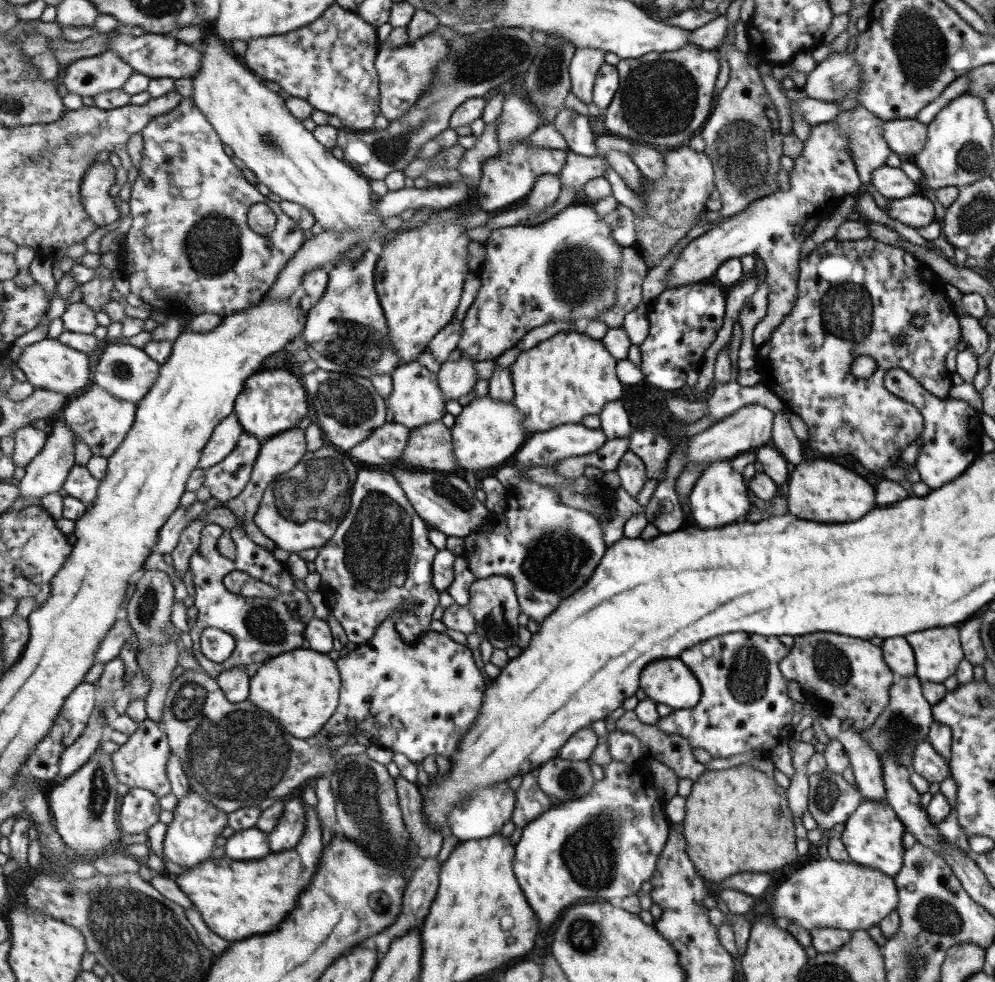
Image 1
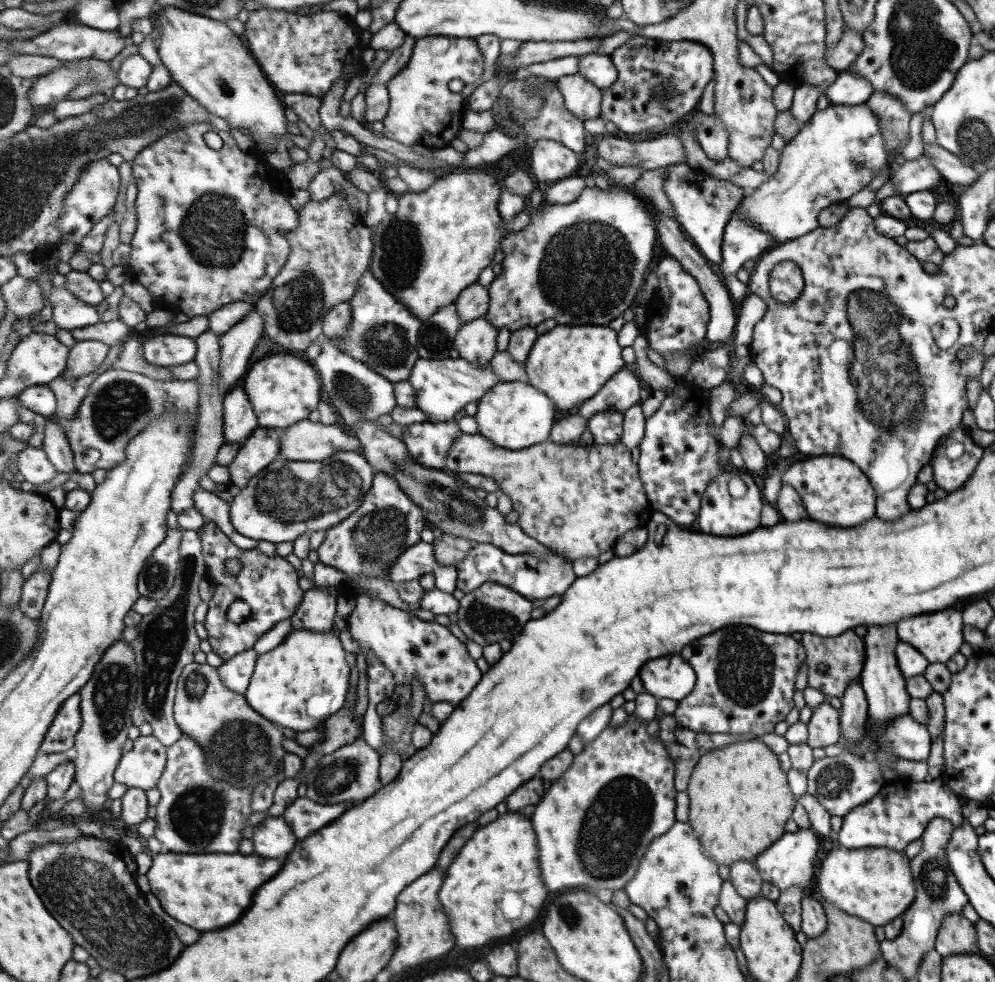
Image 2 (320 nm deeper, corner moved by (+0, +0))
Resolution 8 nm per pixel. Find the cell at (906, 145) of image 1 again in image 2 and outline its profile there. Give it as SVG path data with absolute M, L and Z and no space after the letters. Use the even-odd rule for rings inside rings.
M924 144L923 155L931 159L931 164L939 171L944 182L951 184L973 184L978 179L978 172L962 163L957 156L937 144Z

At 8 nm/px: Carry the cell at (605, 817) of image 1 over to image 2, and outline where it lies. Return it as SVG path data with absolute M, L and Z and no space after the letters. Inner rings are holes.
M633 712L631 715L627 716L625 724L618 727L607 727L597 739L584 745L583 752L575 755L571 768L567 769L567 772L565 772L557 782L552 783L542 802L535 807L530 819L533 821L535 834L537 834L538 837L541 852L539 862L540 864L543 864L543 878L545 878L545 884L549 886L551 892L563 892L563 890L583 888L583 886L591 886L589 892L602 888L612 891L619 890L619 888L625 890L626 884L634 879L639 865L650 848L650 844L653 843L655 839L659 839L661 836L666 835L666 833L674 827L674 824L679 821L677 819L679 791L675 784L675 776L677 776L675 760L674 757L671 756L663 739L660 737L660 734L653 736L648 731L648 723L649 721L642 719Z

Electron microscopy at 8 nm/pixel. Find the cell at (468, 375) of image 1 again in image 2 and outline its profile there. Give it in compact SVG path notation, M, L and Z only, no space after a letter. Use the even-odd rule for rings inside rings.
M486 317L464 324L455 341L460 358L475 364L477 368L489 366L498 351L499 332L494 322Z

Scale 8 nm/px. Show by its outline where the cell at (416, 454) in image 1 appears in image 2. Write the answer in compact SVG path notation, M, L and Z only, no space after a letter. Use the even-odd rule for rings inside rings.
M463 434L451 447L447 457L448 472L477 473L490 476L497 481L501 492L512 501L513 510L519 513L518 524L539 542L552 548L562 556L577 560L583 556L601 556L613 550L618 540L635 528L647 528L654 515L646 487L640 476L638 464L631 458L631 449L621 440L616 445L593 443L583 446L580 443L559 444L547 441L523 450L500 447L481 435ZM555 518L561 518L564 527L555 526Z

